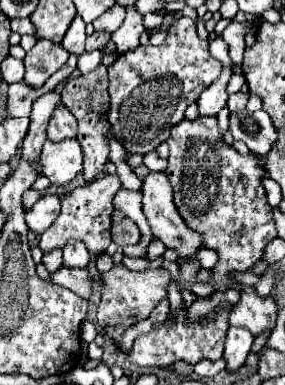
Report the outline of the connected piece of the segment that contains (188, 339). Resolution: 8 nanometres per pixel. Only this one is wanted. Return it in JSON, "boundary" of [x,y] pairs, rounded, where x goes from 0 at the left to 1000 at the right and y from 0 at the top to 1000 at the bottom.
{"boundary":[[[772,784],[772,795],[751,810],[751,826],[730,831],[723,821],[702,821],[688,831],[660,831],[660,795],[639,790],[618,810],[589,810],[589,826],[604,831],[604,847],[533,857],[512,873],[484,873],[470,883],[470,899],[456,909],[456,940],[498,951],[498,956],[589,956],[625,935],[646,935],[660,945],[695,945],[702,935],[772,935],[786,919],[786,883],[800,857],[800,816],[814,805],[807,784]]]}

